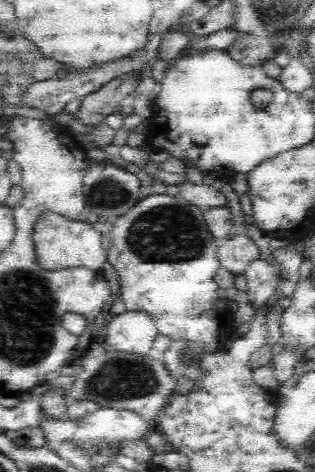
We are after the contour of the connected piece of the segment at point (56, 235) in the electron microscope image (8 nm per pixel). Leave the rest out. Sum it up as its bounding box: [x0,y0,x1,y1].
[32,212,108,271]

